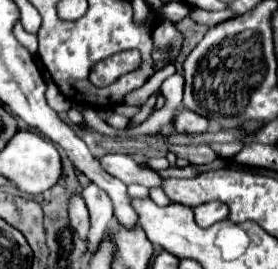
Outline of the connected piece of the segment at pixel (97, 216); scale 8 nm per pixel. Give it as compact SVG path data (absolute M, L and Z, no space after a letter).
M90 183L82 191L82 197L84 197L86 207L90 211L90 231L86 237L86 247L90 253L96 253L100 247L100 241L104 237L104 231L114 221L114 207L112 207L108 193L104 193L104 189L100 189L94 183Z

